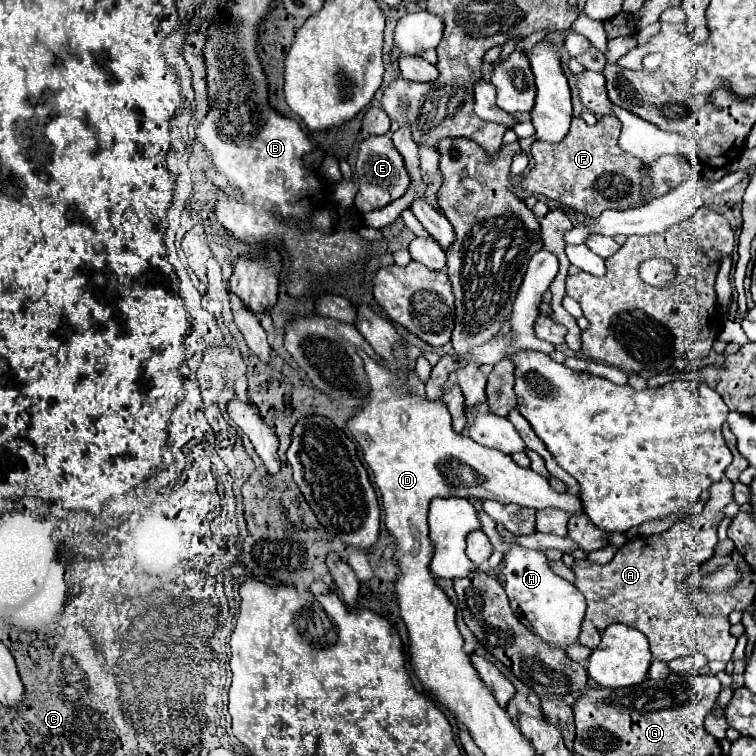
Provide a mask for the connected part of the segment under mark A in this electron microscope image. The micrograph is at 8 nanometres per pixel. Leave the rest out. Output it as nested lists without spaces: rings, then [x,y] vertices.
[[[722,476],[710,486],[710,498],[704,510],[696,516],[676,522],[670,530],[654,536],[642,536],[628,540],[608,564],[594,564],[588,560],[576,562],[574,586],[584,594],[588,608],[582,622],[580,644],[596,648],[600,644],[602,632],[614,624],[622,622],[640,630],[648,642],[650,652],[656,660],[670,662],[680,656],[704,654],[708,660],[728,662],[736,648],[738,638],[730,634],[728,616],[702,616],[692,600],[692,586],[686,578],[714,556],[714,546],[718,542],[714,524],[720,520],[722,508],[732,502],[732,482]]]

